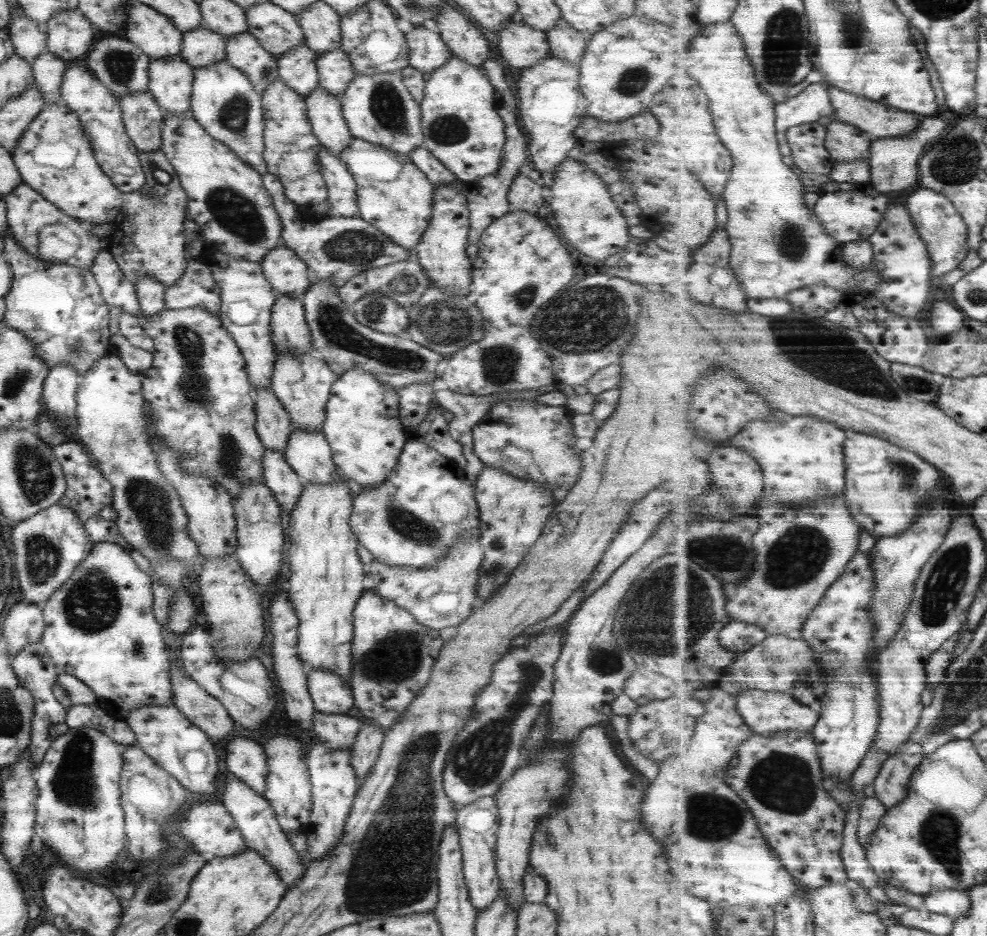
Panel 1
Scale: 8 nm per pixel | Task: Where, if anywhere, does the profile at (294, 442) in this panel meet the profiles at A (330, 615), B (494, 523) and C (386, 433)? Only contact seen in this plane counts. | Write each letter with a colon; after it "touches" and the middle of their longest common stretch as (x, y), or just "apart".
A: touches (320, 484)
B: apart
C: touches (329, 448)

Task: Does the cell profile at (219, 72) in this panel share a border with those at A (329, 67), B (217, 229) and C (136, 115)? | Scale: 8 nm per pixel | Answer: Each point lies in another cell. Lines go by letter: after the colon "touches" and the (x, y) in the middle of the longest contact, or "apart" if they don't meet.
A: apart
B: touches (223, 144)
C: apart

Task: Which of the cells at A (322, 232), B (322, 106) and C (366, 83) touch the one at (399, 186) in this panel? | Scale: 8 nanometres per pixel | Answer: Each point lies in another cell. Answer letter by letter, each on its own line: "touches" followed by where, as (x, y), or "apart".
A: touches (383, 233)
B: touches (344, 147)
C: touches (381, 146)

